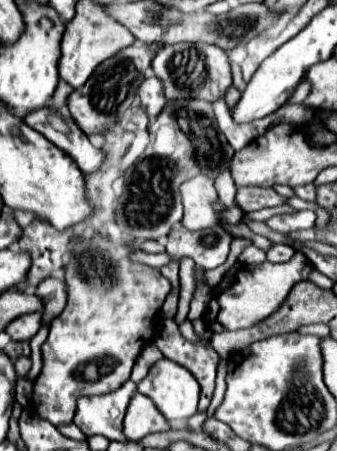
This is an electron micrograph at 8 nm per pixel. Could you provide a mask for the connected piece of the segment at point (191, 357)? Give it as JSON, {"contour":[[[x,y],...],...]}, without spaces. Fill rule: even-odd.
{"contour":[[[168,318],[168,320],[164,320],[164,324],[162,324],[162,332],[158,334],[158,338],[154,340],[154,344],[162,350],[162,354],[168,358],[168,360],[174,360],[176,364],[180,364],[180,366],[184,366],[186,370],[190,370],[192,372],[192,376],[198,380],[198,384],[200,384],[200,388],[202,388],[202,394],[200,394],[200,412],[202,410],[206,410],[208,408],[208,404],[210,404],[210,398],[212,398],[212,392],[214,392],[214,378],[216,378],[216,366],[218,366],[218,360],[220,360],[220,356],[212,350],[212,346],[210,346],[210,338],[212,338],[212,330],[210,330],[210,326],[206,326],[206,322],[192,322],[194,324],[194,332],[196,332],[196,336],[200,338],[198,342],[188,342],[188,340],[184,340],[182,338],[182,334],[178,332],[178,324],[172,320],[172,318]]]}

